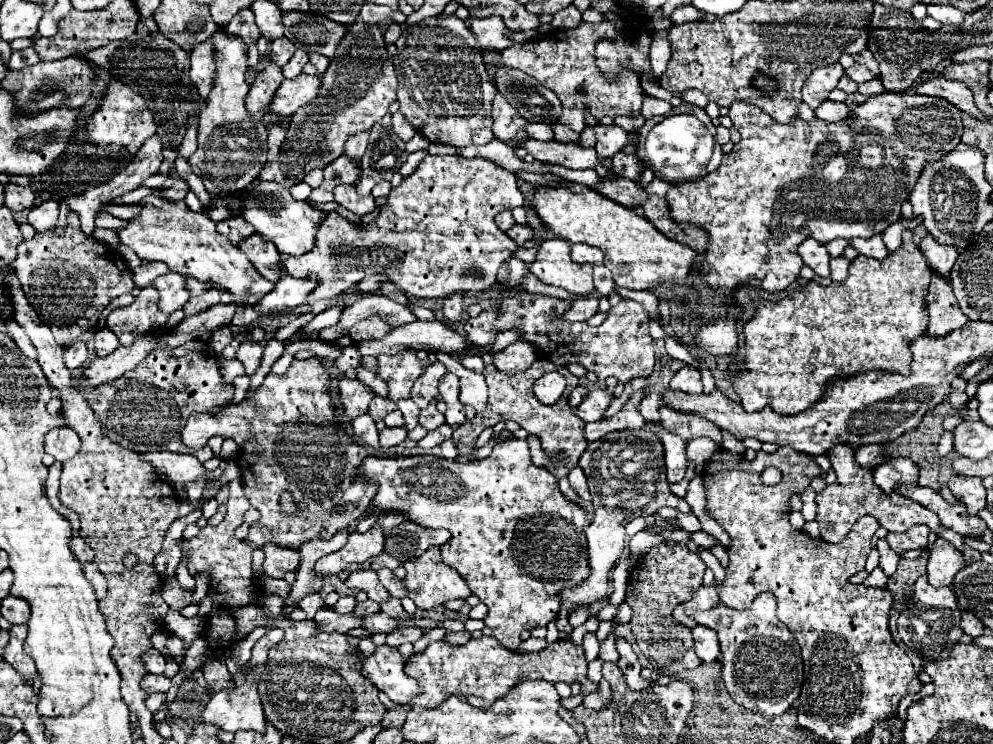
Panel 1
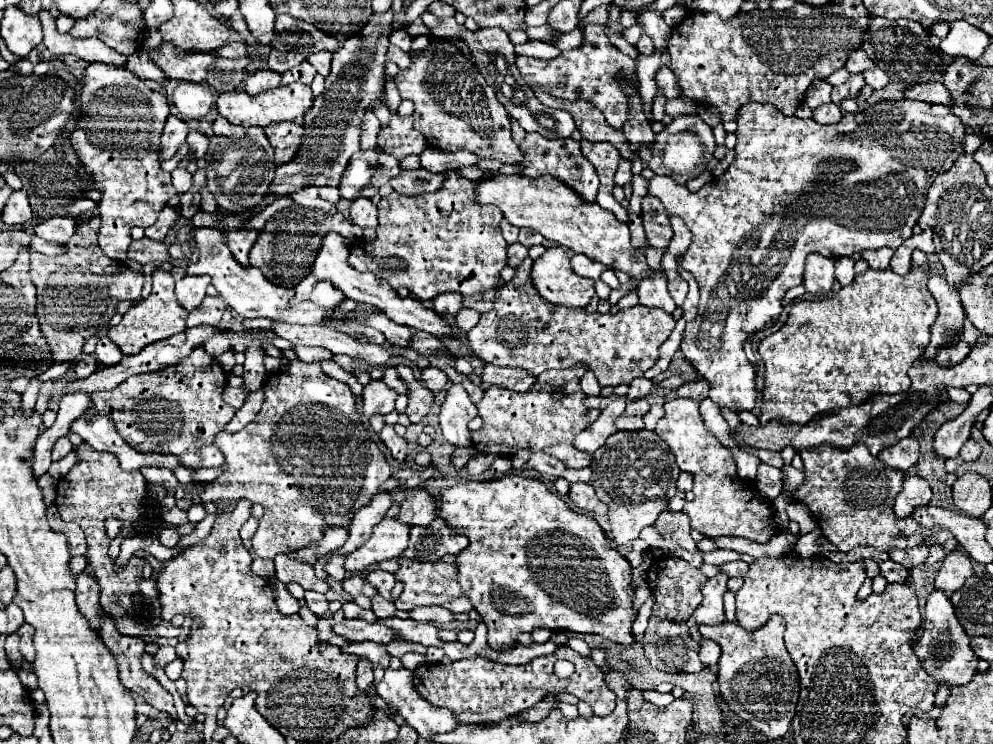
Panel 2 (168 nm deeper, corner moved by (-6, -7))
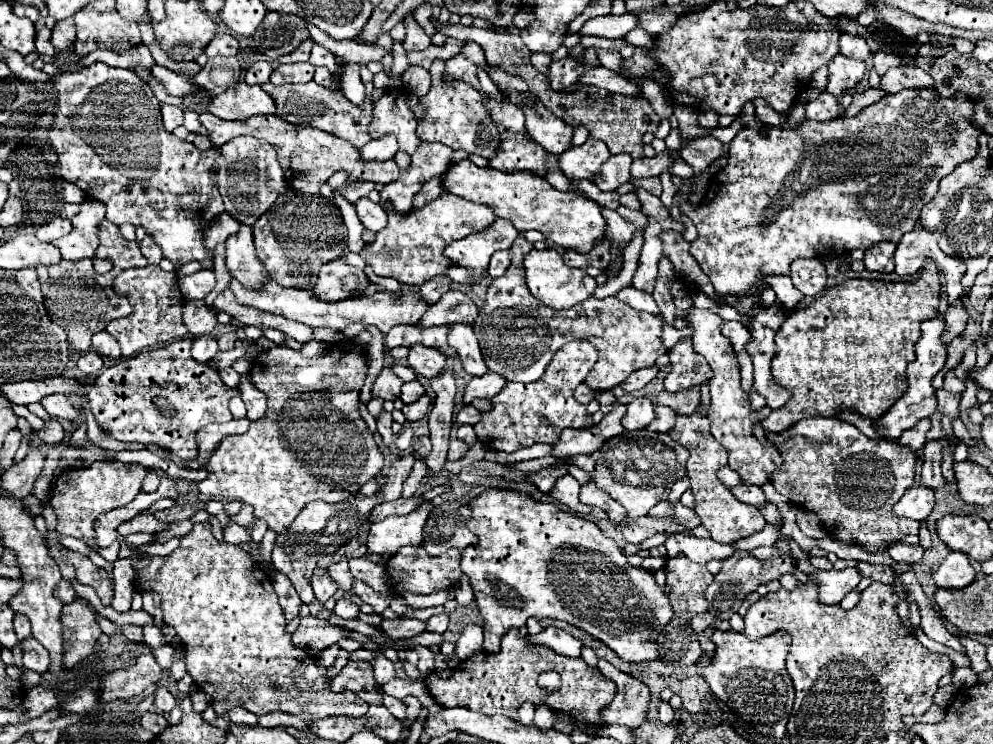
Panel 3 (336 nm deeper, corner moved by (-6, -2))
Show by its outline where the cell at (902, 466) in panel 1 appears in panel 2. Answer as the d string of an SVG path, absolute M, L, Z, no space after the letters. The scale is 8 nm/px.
M907 475L903 479L903 487L899 491L899 495L895 497L895 505L893 511L899 517L907 517L911 515L911 511L919 505L927 505L931 499L931 487L929 483L919 477L919 475Z

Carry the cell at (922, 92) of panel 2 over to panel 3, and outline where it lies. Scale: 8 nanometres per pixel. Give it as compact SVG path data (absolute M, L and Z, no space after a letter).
M911 64L887 70L887 74L883 74L879 82L879 88L887 94L901 92L903 88L925 88L925 86L933 86L933 78L923 68Z

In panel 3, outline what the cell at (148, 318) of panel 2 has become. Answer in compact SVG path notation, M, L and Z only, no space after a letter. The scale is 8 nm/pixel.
M147 264L145 268L129 268L123 270L115 280L113 280L113 290L117 296L123 296L129 300L133 306L133 314L127 318L117 318L111 320L107 326L107 332L115 336L119 342L123 356L131 358L137 352L159 344L159 342L171 342L171 340L181 340L187 334L187 326L183 324L181 312L183 312L183 294L177 284L177 274L175 272L163 272L159 266Z

